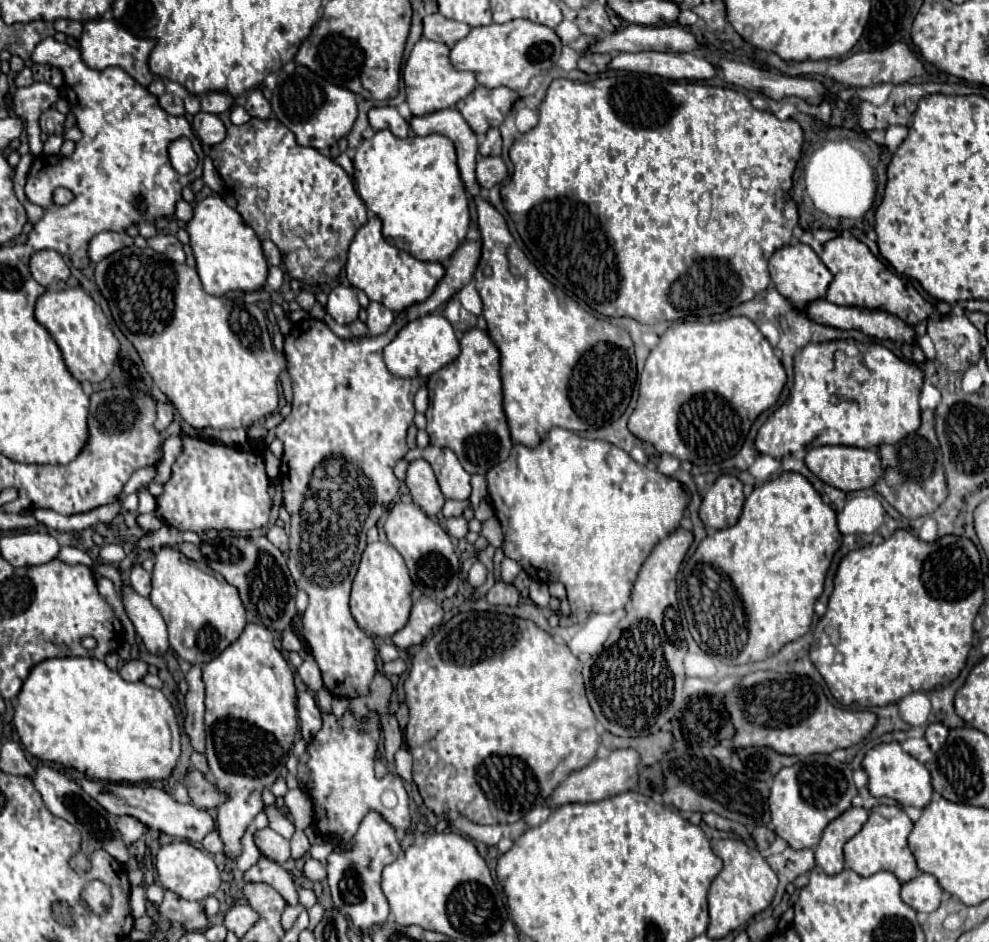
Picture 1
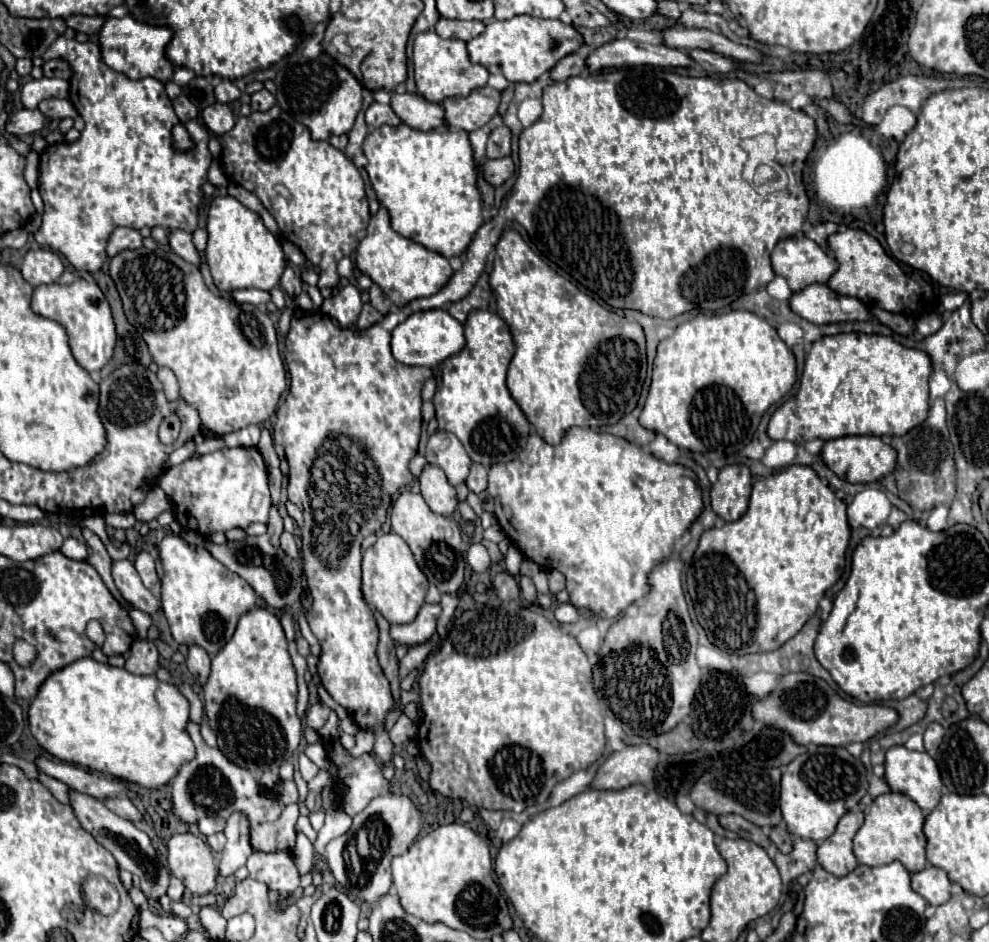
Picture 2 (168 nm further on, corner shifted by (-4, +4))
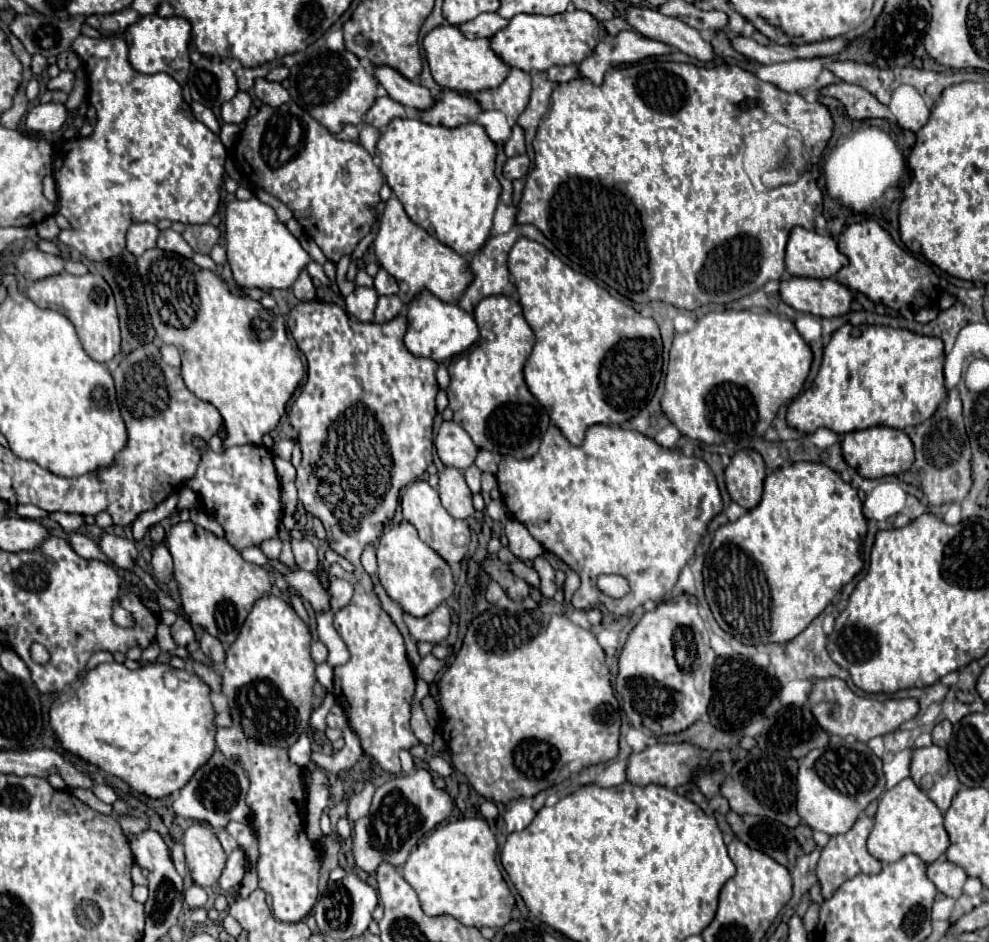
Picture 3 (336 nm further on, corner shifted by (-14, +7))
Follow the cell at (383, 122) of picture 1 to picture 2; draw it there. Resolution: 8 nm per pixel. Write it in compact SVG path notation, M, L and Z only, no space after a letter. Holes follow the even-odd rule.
M370 104L366 110L366 124L380 128L382 124L390 124L390 126L398 126L400 118L394 114L394 110L390 108L390 104Z

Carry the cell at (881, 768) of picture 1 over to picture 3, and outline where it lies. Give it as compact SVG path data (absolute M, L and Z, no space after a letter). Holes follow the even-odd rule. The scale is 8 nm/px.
M936 745L912 751L910 777L920 789L924 789L926 781L926 795L936 803L942 813L950 807L952 797L960 789L956 769L948 759L946 749Z

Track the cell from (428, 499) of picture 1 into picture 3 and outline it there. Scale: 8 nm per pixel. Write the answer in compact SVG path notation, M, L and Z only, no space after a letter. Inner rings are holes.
M446 467L438 477L440 477L438 495L444 509L456 519L472 517L474 515L472 493L464 481L464 475L454 467Z

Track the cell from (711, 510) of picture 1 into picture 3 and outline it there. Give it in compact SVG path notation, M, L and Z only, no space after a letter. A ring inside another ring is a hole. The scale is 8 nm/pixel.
M756 451L736 453L726 467L726 487L732 501L746 511L754 509L762 497L764 477L764 461Z

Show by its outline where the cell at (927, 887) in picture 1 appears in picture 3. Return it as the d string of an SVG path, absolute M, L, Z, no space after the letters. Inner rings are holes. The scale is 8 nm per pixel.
M938 859L928 865L926 875L942 895L952 897L952 899L958 899L962 895L962 885L966 881L966 873L962 867L946 859Z

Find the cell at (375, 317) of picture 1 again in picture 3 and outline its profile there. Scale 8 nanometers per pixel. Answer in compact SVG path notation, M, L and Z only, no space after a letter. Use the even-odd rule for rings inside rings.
M380 269L378 275L374 277L374 289L378 291L378 295L396 295L398 293L398 283L388 271Z

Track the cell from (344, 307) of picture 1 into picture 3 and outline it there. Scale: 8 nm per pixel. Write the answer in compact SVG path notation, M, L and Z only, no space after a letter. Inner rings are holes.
M356 287L346 297L346 309L352 313L358 321L372 321L374 319L374 307L378 301L378 293L372 287Z

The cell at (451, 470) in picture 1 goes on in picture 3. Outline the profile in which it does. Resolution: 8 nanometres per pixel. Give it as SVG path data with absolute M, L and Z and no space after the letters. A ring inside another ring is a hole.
M454 421L442 423L434 445L440 461L446 467L456 467L460 471L466 471L478 455L478 447L472 443L468 433Z

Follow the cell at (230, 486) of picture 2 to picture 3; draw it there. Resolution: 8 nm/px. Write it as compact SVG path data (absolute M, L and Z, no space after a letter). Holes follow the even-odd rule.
M194 439L194 447L200 449L202 459L198 471L184 485L190 487L204 503L204 509L224 527L226 539L238 551L244 547L260 545L264 539L272 539L278 533L278 521L282 517L280 505L280 481L272 455L258 445L230 447L224 453L214 453L204 439Z

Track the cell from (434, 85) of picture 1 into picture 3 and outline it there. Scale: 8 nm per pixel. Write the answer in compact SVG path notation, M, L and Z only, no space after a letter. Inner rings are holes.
M454 25L434 27L424 37L422 45L432 77L442 89L452 89L460 93L480 93L484 89L494 89L508 75L508 67L498 55L492 53L488 39L466 39Z

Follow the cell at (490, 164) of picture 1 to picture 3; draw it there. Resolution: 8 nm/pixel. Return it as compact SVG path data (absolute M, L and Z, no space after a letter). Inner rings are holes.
M516 155L504 163L504 177L514 181L518 177L524 177L528 169L530 169L530 159L526 155Z

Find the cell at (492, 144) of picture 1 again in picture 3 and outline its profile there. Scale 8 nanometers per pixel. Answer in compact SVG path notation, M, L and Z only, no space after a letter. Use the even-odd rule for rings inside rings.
M520 125L512 127L510 139L504 143L504 153L506 153L506 157L514 157L514 155L526 153L526 149L524 149L524 131L522 131Z

